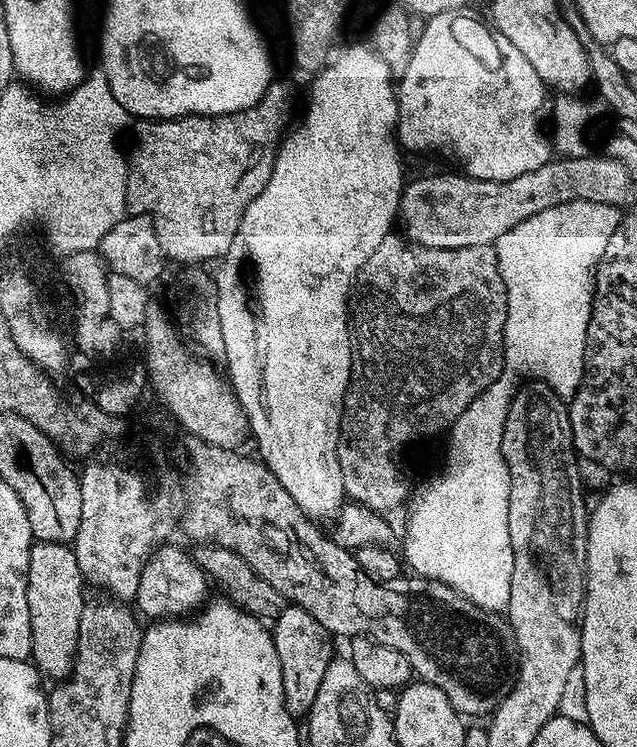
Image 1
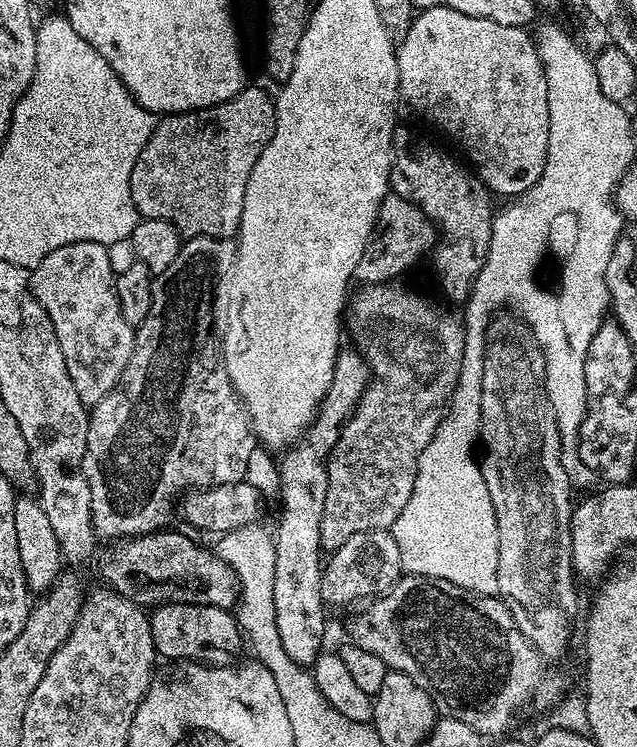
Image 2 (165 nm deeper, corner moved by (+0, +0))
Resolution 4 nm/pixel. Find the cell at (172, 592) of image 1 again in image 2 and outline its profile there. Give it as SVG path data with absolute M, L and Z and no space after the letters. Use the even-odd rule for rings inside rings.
M161 603L150 612L152 637L157 653L168 662L199 662L209 666L228 666L242 644L242 633L231 611L205 604Z

